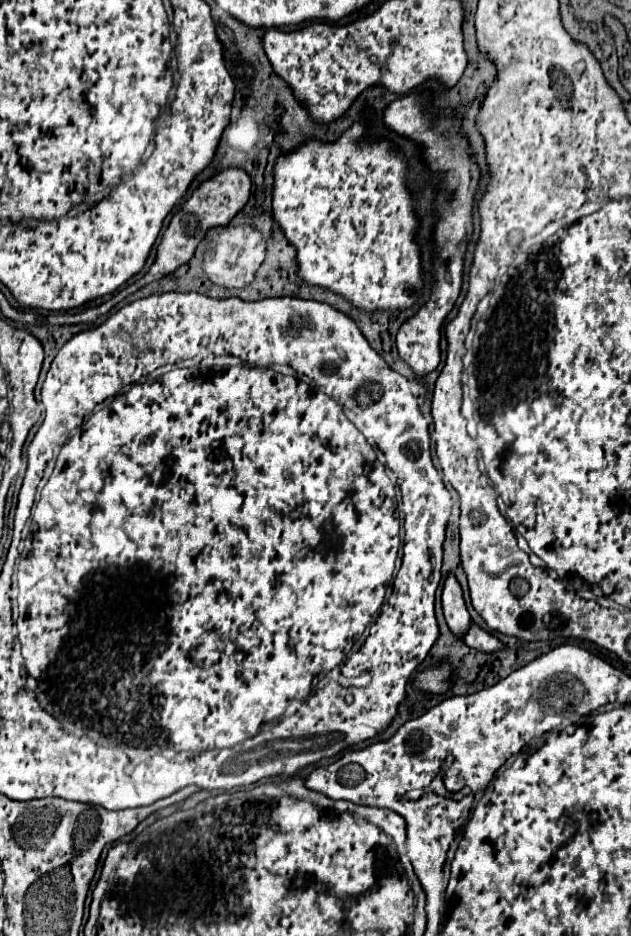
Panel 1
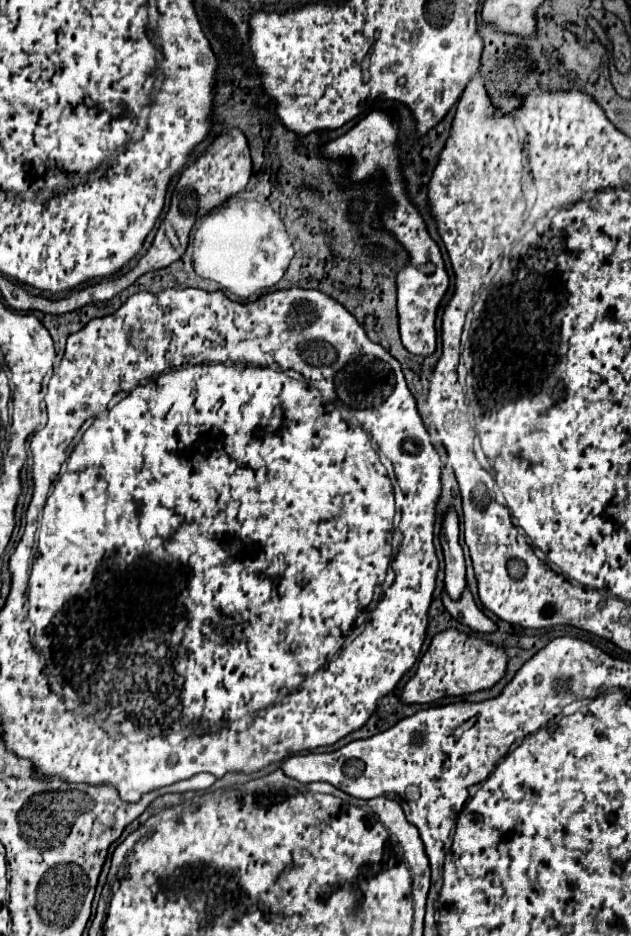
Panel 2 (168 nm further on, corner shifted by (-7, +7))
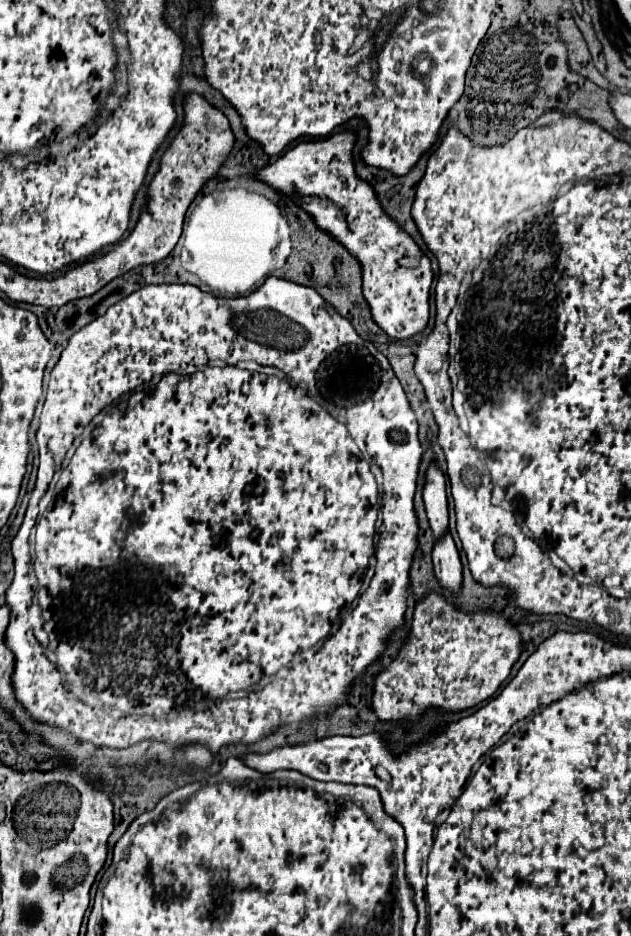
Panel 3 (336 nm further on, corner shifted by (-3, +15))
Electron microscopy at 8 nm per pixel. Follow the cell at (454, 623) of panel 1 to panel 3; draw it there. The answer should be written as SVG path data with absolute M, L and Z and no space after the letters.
M430 466L424 486L424 504L430 520L434 538L440 540L448 532L448 498L446 498L446 480L438 466Z

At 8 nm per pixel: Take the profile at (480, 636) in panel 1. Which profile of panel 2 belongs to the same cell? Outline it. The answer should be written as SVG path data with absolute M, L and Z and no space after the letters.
M466 586L462 596L458 600L452 600L446 590L442 592L442 604L444 608L450 612L452 618L456 618L458 622L466 624L468 628L472 628L474 632L482 632L482 634L488 634L488 632L494 632L496 630L496 624L484 616L484 612L476 606L472 594L470 594L470 588Z

